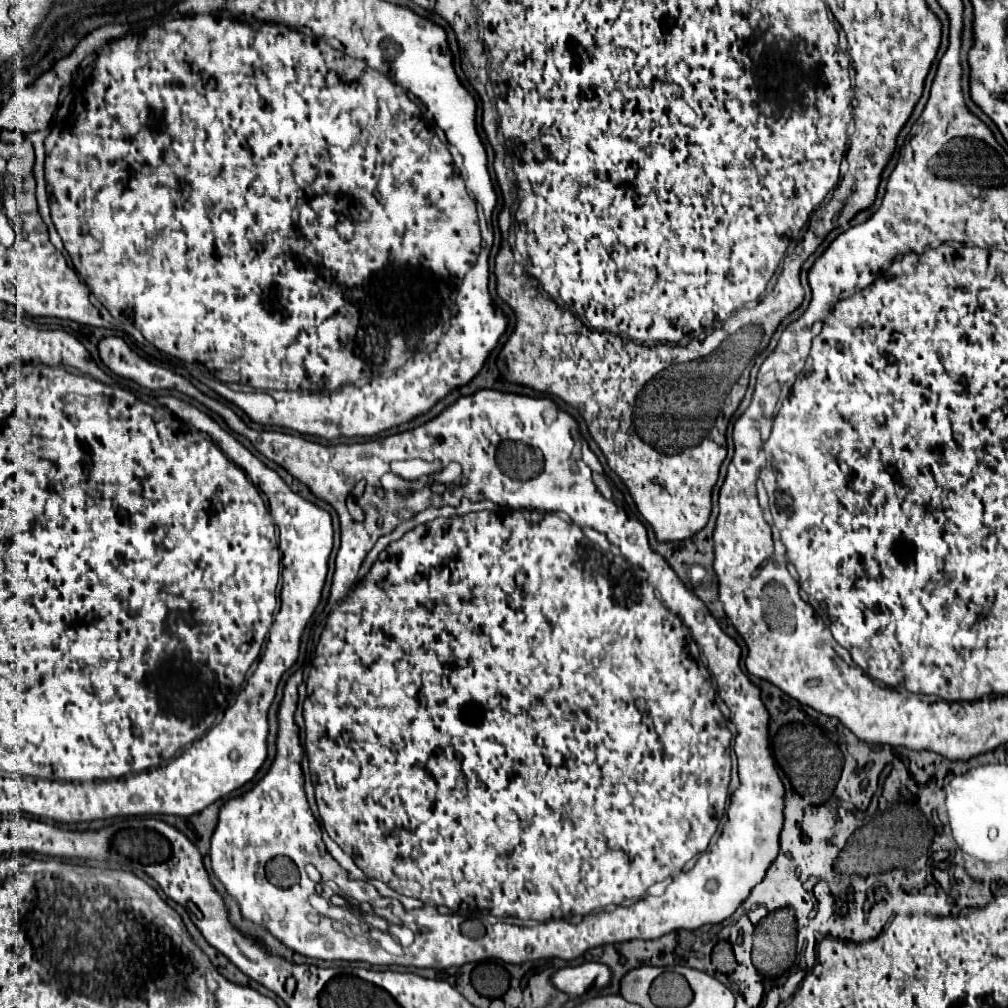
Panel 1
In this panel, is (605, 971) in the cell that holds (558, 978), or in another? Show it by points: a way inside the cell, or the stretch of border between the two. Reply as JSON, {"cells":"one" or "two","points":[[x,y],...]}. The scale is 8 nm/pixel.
{"cells":"one","points":[[594,969]]}

